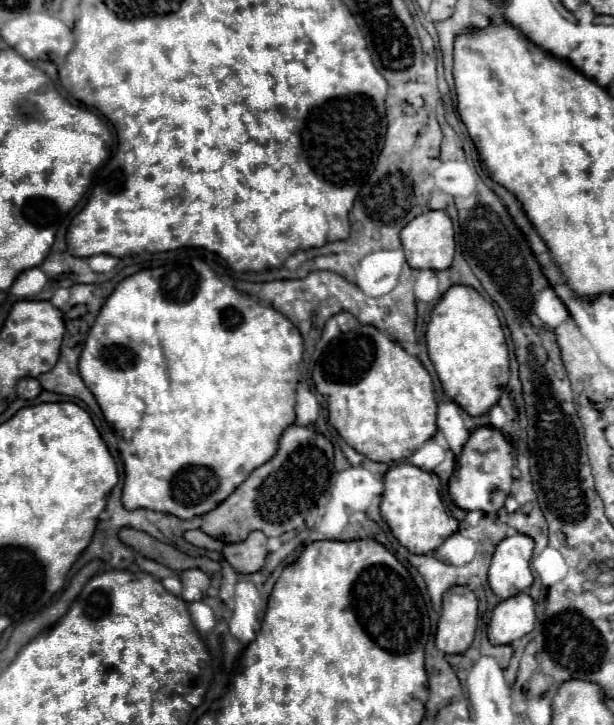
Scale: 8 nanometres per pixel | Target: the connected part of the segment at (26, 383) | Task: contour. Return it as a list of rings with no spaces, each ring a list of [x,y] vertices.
[[[22,378],[18,382],[18,396],[22,400],[34,400],[42,392],[42,386],[36,378]]]

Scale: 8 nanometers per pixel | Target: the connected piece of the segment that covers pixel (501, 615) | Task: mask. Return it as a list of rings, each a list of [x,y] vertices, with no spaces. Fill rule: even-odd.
[[[522,592],[518,596],[502,600],[494,608],[488,640],[490,644],[512,644],[514,640],[532,632],[534,622],[534,600]]]

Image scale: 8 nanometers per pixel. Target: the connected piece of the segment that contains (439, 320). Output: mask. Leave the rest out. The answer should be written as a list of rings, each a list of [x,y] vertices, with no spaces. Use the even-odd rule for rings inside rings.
[[[452,286],[430,314],[426,328],[428,356],[446,398],[470,416],[488,414],[508,384],[508,346],[494,306],[470,286]]]

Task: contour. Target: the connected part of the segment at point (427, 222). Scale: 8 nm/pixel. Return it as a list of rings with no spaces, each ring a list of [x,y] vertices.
[[[428,210],[416,220],[408,222],[402,232],[402,250],[406,256],[406,262],[414,270],[446,270],[452,264],[454,258],[454,230],[452,230],[452,220],[446,212],[442,210]]]

